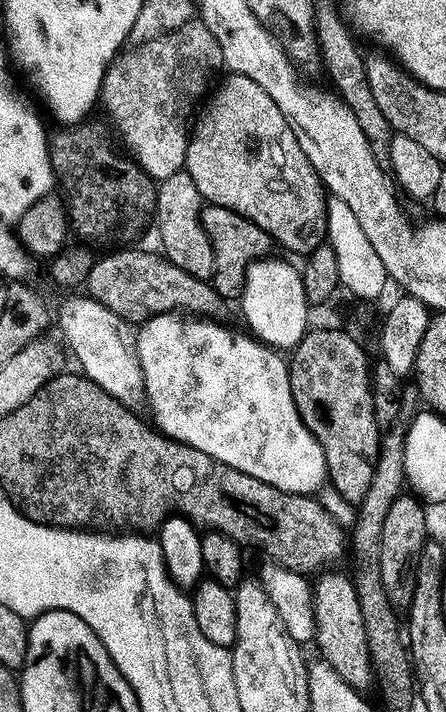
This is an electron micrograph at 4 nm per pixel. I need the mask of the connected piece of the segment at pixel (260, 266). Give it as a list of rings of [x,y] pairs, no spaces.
[[[258,259],[249,265],[243,295],[240,296],[238,304],[244,307],[244,316],[249,324],[247,327],[255,339],[277,350],[291,350],[304,337],[309,327],[310,305],[297,265],[295,268],[284,260],[270,259]]]

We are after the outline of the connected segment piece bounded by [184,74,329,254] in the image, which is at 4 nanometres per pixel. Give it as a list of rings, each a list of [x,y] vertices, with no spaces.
[[[235,74],[229,77],[220,89],[217,87],[211,93],[204,117],[200,121],[197,119],[191,129],[188,153],[184,159],[186,171],[209,205],[217,204],[245,216],[288,252],[313,252],[325,243],[328,234],[329,197],[324,183],[318,178],[314,166],[310,166],[302,146],[298,146],[298,138],[292,132],[292,127],[286,122],[282,110],[274,106],[270,94],[266,94],[266,90],[262,90],[262,86],[250,78]]]

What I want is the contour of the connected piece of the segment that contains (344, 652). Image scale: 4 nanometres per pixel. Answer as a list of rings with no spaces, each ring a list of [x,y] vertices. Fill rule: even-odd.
[[[328,570],[314,584],[315,635],[314,644],[320,647],[323,663],[328,664],[337,674],[353,686],[361,686],[370,678],[369,663],[362,614],[359,610],[358,594],[353,581],[336,570]]]

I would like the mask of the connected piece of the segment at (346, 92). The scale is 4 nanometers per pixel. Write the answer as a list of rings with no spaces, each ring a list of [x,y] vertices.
[[[321,11],[316,18],[316,42],[321,63],[326,64],[328,74],[337,88],[335,88],[335,91],[358,119],[358,124],[367,138],[376,161],[381,164],[387,163],[390,158],[389,146],[394,133],[389,123],[386,122],[386,118],[383,117],[382,110],[378,109],[373,94],[370,93],[369,83],[366,82],[365,76],[366,62],[364,57],[362,58],[351,34],[348,33],[343,22],[334,13],[323,13]]]

